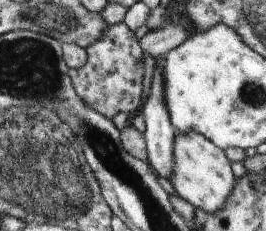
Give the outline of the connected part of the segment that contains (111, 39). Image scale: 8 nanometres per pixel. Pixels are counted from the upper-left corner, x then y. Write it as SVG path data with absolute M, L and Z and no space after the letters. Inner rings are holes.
M123 23L108 25L102 37L84 51L85 64L68 70L72 87L83 102L108 119L118 112L137 112L140 105L143 60L140 46L127 26Z

